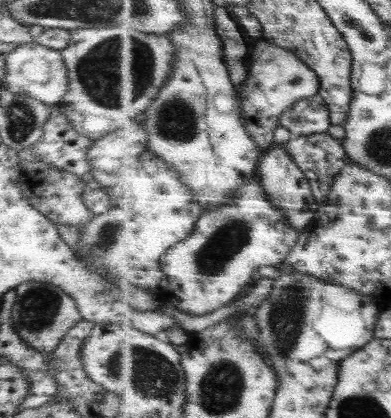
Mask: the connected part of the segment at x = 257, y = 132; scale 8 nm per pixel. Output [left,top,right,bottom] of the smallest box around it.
[238,38,322,152]

